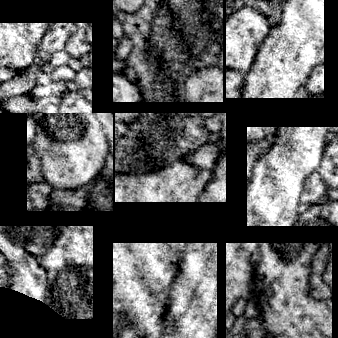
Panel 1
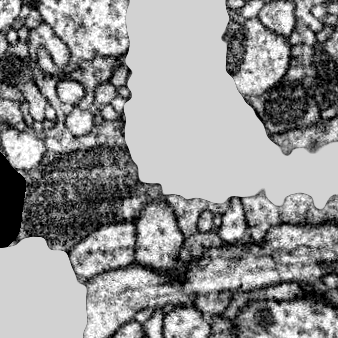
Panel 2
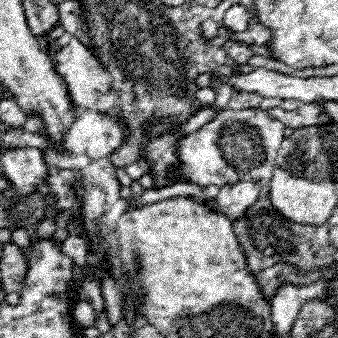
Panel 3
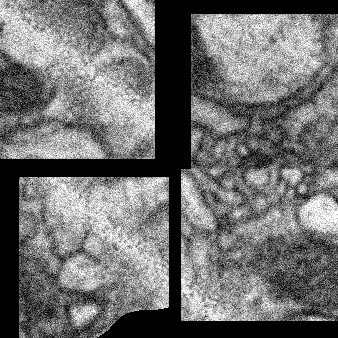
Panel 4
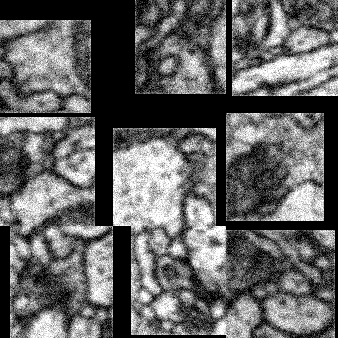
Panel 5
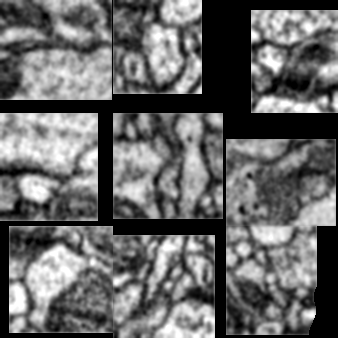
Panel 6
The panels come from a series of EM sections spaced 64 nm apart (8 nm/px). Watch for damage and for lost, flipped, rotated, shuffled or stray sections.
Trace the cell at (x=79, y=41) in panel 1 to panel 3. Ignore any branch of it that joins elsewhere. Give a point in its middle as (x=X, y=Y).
(x=240, y=53)

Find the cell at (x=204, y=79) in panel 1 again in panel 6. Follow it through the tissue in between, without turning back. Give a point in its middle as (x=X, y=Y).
(x=161, y=43)

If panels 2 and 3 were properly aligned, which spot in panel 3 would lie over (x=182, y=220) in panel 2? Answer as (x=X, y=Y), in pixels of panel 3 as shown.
(x=132, y=149)

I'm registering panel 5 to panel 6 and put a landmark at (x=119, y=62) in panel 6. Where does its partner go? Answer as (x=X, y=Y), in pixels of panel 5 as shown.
(x=303, y=272)

